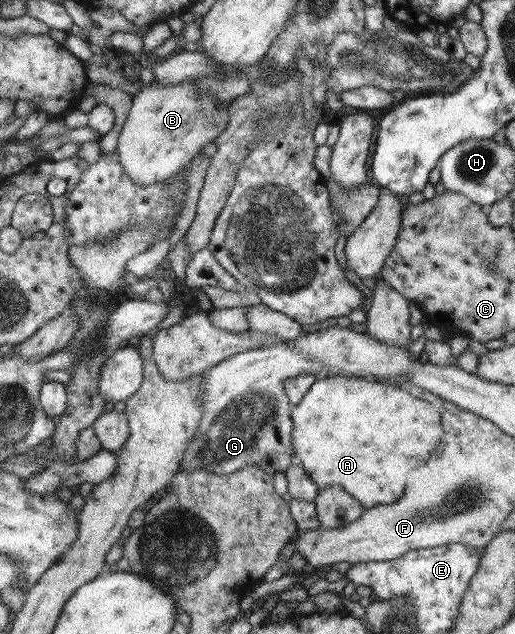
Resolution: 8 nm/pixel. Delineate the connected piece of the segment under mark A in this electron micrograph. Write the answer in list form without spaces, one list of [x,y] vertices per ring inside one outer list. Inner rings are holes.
[[[335,375],[319,378],[310,386],[302,402],[293,406],[292,422],[295,424],[291,444],[295,458],[318,488],[341,486],[365,509],[378,504],[393,504],[405,490],[405,476],[409,468],[417,468],[435,451],[441,439],[441,418],[425,400],[411,390],[399,389],[393,384],[359,377]]]

